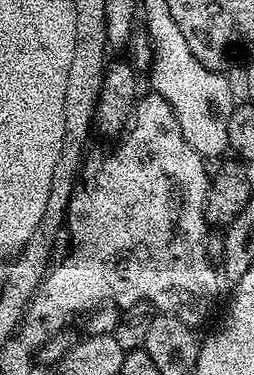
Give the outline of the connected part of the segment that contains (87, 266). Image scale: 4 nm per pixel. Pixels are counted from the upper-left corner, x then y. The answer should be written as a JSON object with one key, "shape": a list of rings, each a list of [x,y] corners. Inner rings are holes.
{"shape":[[[147,94],[147,97],[140,99],[136,103],[135,111],[133,113],[133,119],[130,121],[129,127],[118,137],[115,149],[96,166],[95,172],[91,172],[87,177],[82,177],[83,185],[80,188],[76,187],[71,193],[71,201],[67,203],[67,215],[65,223],[66,235],[71,235],[75,239],[75,245],[71,248],[71,253],[64,258],[63,264],[56,263],[54,267],[48,271],[47,275],[43,277],[43,280],[39,283],[39,289],[35,291],[34,298],[29,302],[29,306],[25,310],[23,315],[23,324],[29,326],[35,332],[40,332],[38,343],[40,345],[45,344],[49,338],[53,338],[55,334],[62,328],[68,327],[72,323],[74,316],[82,317],[84,314],[94,312],[96,309],[104,306],[114,305],[115,308],[122,310],[133,306],[137,302],[142,300],[148,300],[156,310],[163,314],[170,314],[175,316],[181,322],[192,326],[199,326],[199,323],[210,314],[211,308],[207,303],[217,295],[216,289],[208,286],[202,286],[197,289],[195,280],[206,277],[205,264],[203,264],[203,256],[199,252],[199,264],[195,264],[191,260],[185,260],[185,252],[189,256],[189,246],[191,250],[199,246],[207,246],[207,237],[209,235],[209,225],[205,218],[205,198],[207,197],[207,186],[209,183],[209,171],[205,165],[205,157],[197,150],[193,150],[193,146],[189,146],[189,142],[185,142],[185,134],[181,134],[181,126],[177,122],[177,114],[173,110],[173,106],[169,106],[169,102],[165,102],[165,98],[154,94]],[[167,275],[172,278],[179,278],[185,286],[185,290],[171,290],[171,286],[165,283]]]}

